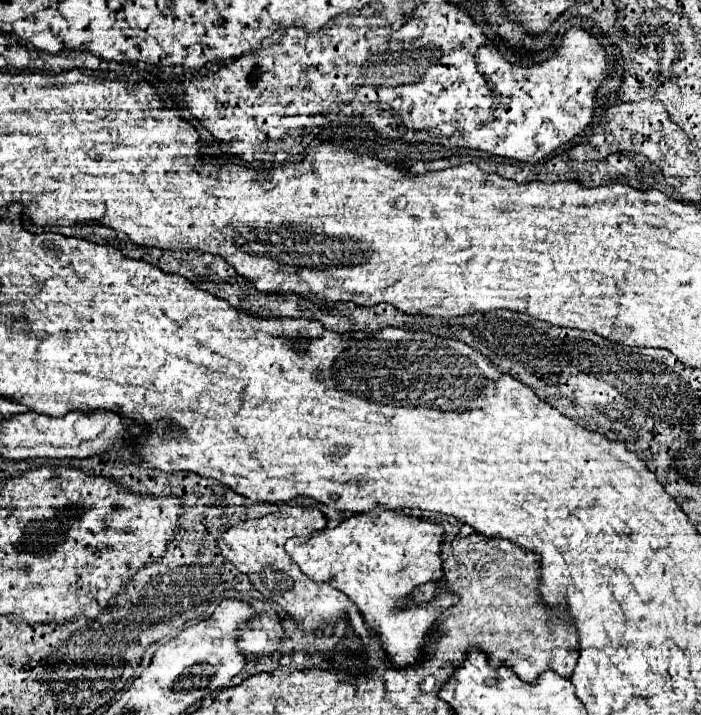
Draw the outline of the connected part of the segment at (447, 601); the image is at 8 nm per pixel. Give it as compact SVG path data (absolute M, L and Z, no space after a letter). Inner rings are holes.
M375 506L373 512L351 516L333 530L291 538L285 550L311 580L327 582L349 596L385 650L387 660L395 668L409 668L423 660L425 642L435 638L433 628L437 626L439 614L459 602L459 598L445 588L429 602L415 604L409 600L419 586L443 578L441 544L443 528L439 524Z

